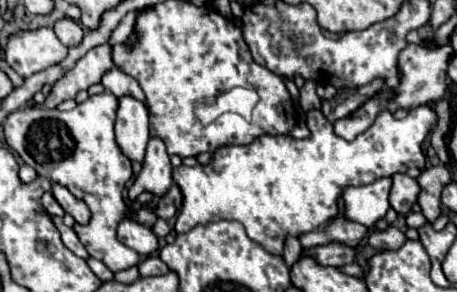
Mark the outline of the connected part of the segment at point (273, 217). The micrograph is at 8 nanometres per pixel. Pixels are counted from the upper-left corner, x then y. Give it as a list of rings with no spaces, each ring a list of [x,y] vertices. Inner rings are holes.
[[[425,104],[411,108],[409,114],[401,120],[393,118],[391,112],[381,112],[369,130],[359,134],[353,142],[347,142],[333,134],[333,124],[329,124],[323,114],[313,108],[309,110],[309,130],[311,138],[297,140],[289,134],[281,136],[261,136],[259,140],[247,146],[223,146],[217,148],[211,156],[209,164],[197,164],[193,168],[179,166],[173,168],[173,180],[181,188],[183,206],[177,216],[175,232],[185,234],[197,224],[209,224],[219,220],[237,220],[245,226],[247,236],[263,246],[271,254],[283,254],[285,236],[301,236],[305,232],[317,230],[335,218],[333,208],[337,204],[339,194],[343,194],[349,186],[371,184],[381,176],[393,176],[397,172],[405,172],[409,168],[425,168],[425,154],[421,150],[423,140],[437,124],[437,112]]]

